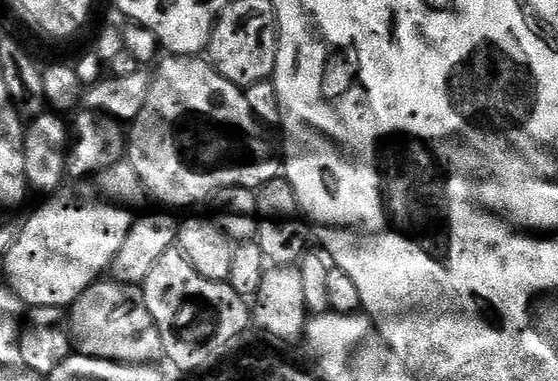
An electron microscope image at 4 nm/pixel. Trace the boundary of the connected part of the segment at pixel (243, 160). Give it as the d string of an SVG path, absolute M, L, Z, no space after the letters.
M171 54L165 58L153 68L150 96L144 109L133 119L134 128L128 131L128 162L136 169L145 194L159 199L162 202L159 204L170 209L194 207L213 191L221 193L228 187L257 189L279 178L284 171L279 148L278 151L274 148L273 141L266 136L267 128L252 113L245 90L228 81L205 58Z

